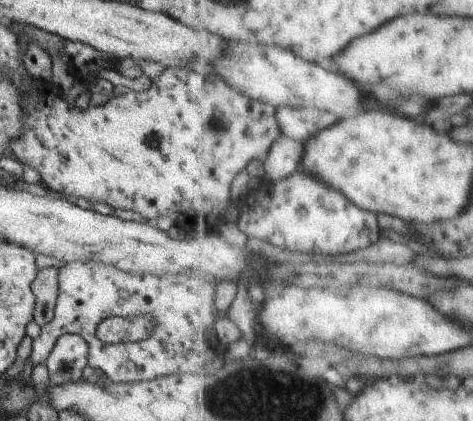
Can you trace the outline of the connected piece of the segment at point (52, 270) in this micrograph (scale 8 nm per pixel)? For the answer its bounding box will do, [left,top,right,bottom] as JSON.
[31,266,58,327]

